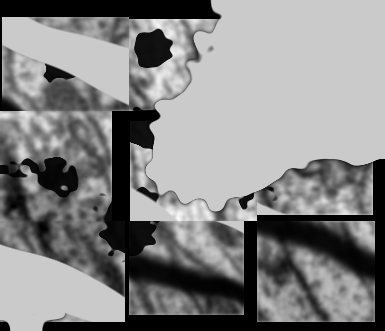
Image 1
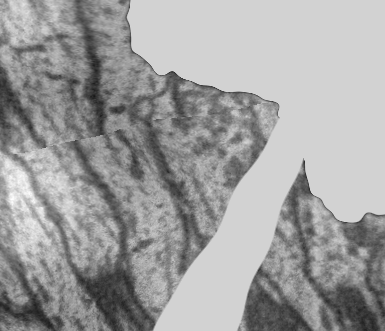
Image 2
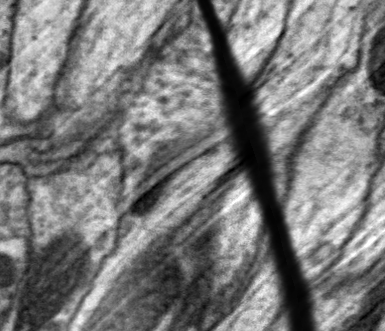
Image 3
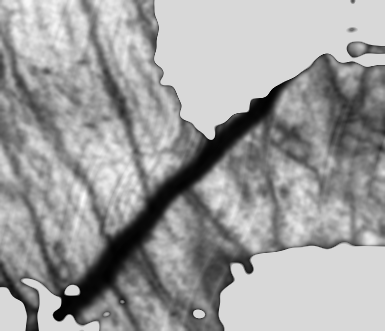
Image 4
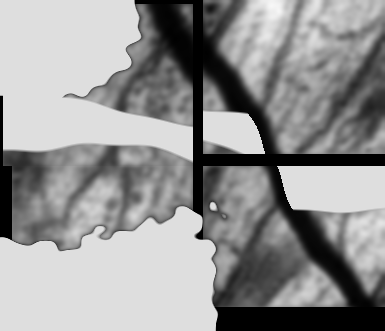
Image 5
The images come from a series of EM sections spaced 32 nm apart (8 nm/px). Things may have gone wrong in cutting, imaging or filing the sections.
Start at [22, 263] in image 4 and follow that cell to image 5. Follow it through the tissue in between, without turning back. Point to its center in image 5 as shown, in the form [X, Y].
[370, 239]

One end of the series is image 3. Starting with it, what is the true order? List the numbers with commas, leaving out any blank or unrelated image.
3, 1, 4, 5, 2

